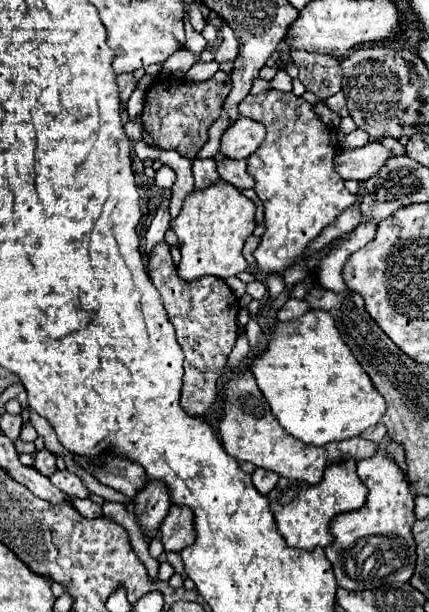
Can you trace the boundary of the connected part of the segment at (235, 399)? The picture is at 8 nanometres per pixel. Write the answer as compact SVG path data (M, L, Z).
M243 372L225 384L223 412L225 416L219 424L219 434L221 434L221 444L227 454L231 454L237 462L245 460L245 462L255 464L257 468L271 470L283 478L303 480L311 486L321 480L323 470L333 462L341 462L347 458L363 460L363 458L371 458L377 454L377 444L361 436L349 438L343 442L331 442L327 446L309 446L293 438L269 412L269 404L265 396L261 394L261 390L257 388L257 382L251 372Z

